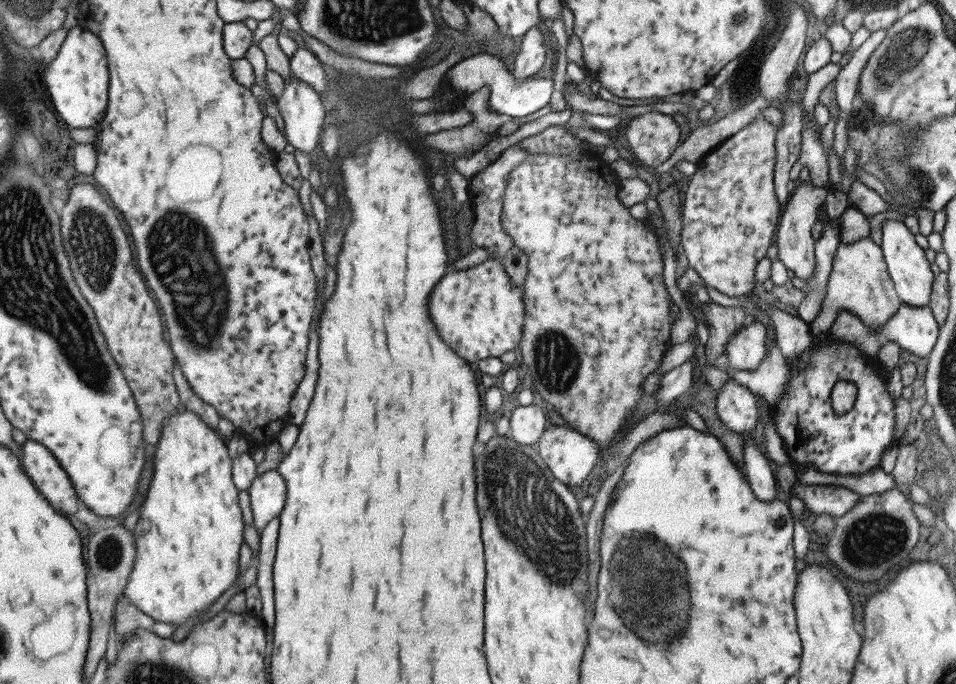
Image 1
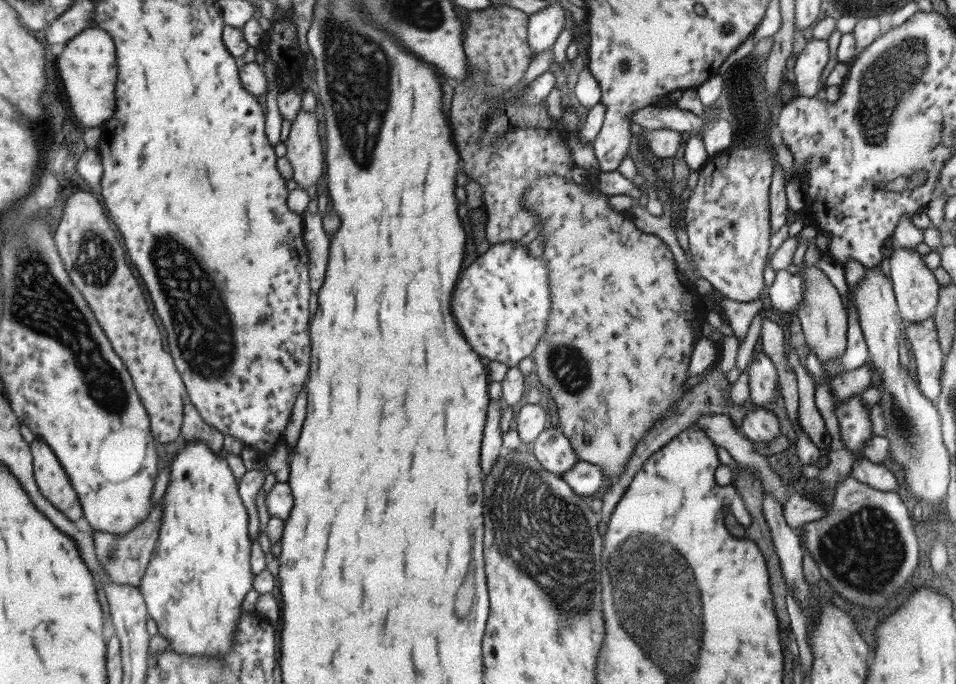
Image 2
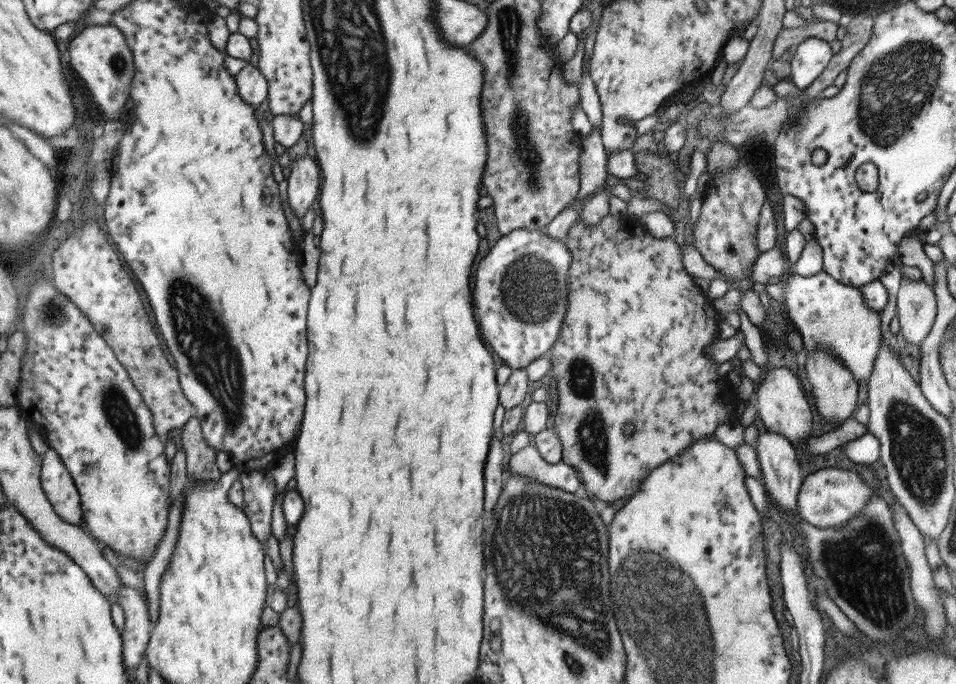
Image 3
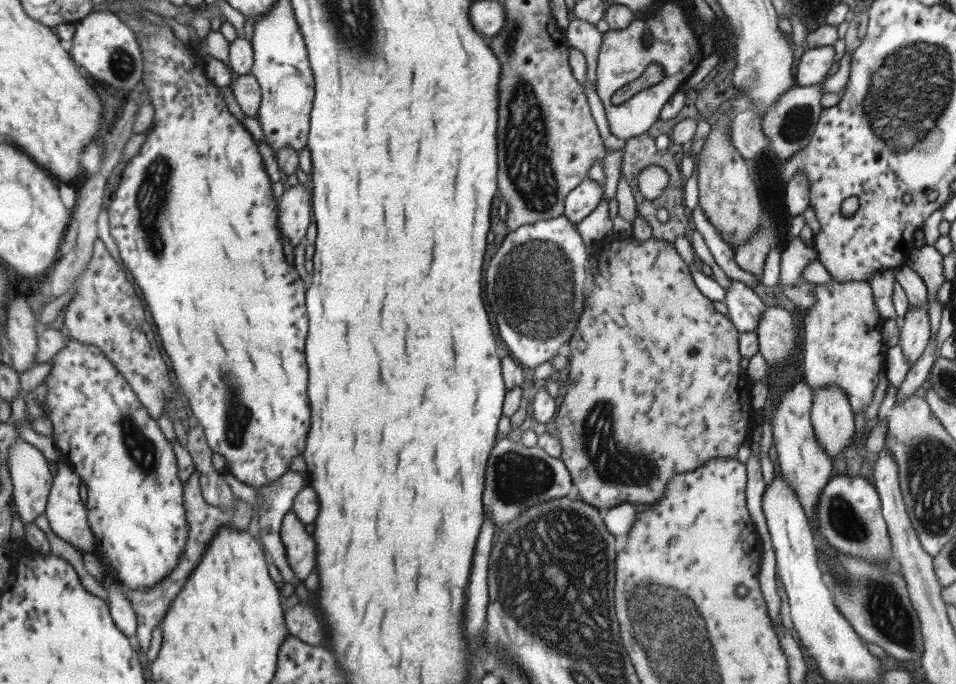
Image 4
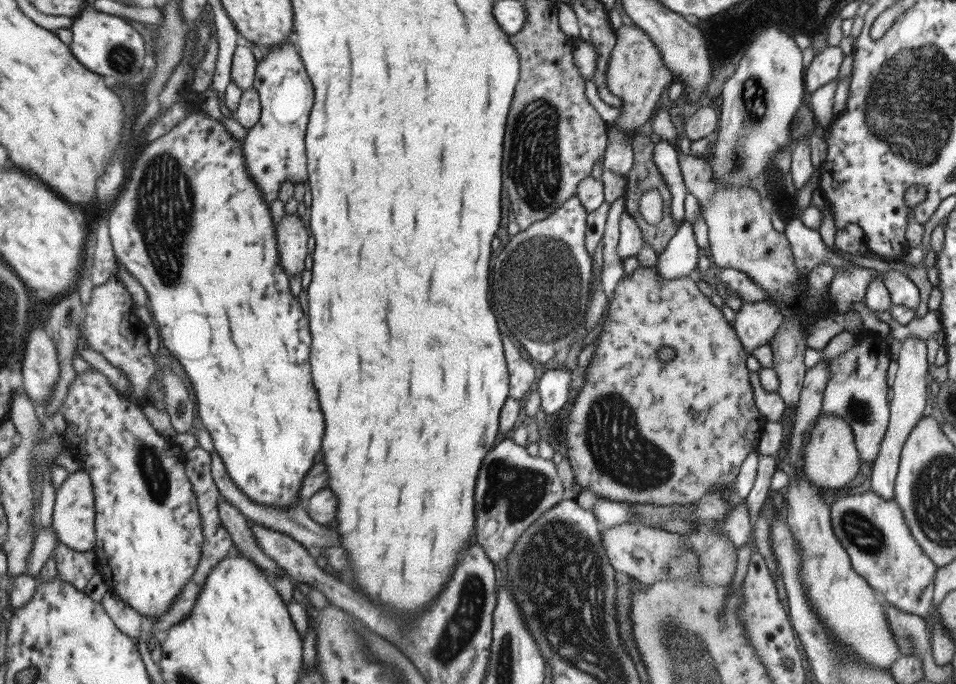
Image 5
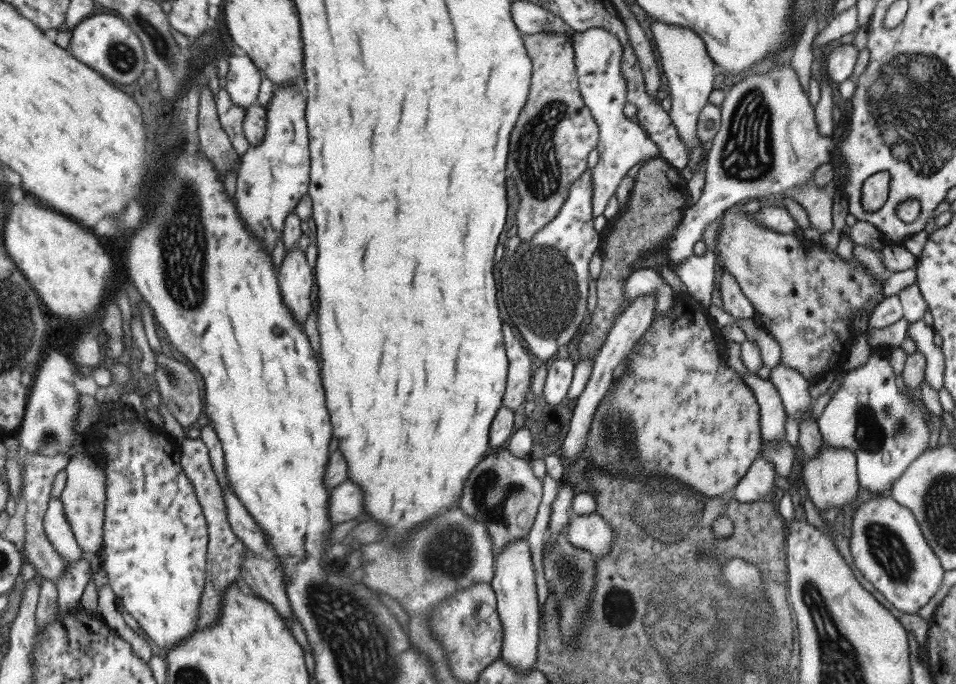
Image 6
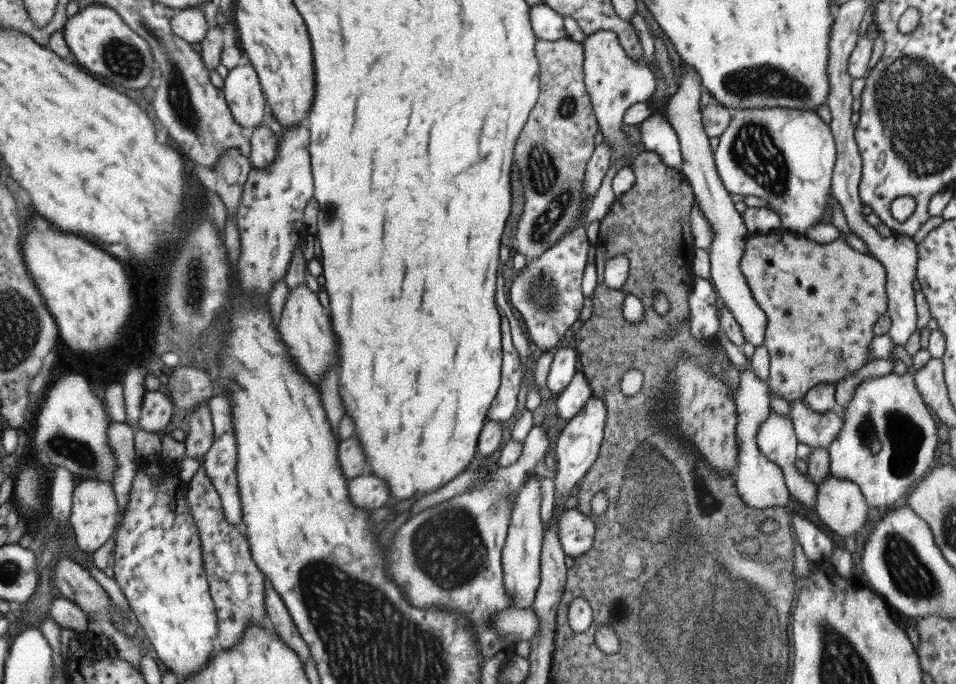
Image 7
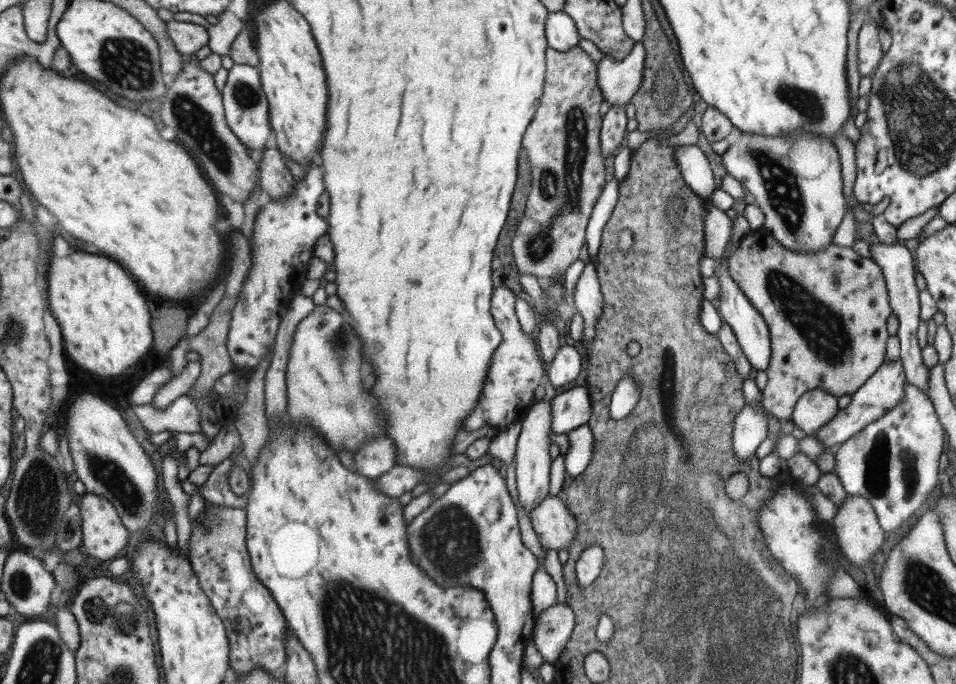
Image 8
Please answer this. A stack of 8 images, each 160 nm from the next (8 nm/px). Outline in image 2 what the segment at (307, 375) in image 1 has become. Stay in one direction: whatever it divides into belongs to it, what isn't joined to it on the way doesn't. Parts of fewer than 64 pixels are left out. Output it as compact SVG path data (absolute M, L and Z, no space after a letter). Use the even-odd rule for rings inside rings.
M303 211L301 217L301 238L309 256L308 281L310 290L316 293L325 278L329 239L323 233L322 219L317 211Z

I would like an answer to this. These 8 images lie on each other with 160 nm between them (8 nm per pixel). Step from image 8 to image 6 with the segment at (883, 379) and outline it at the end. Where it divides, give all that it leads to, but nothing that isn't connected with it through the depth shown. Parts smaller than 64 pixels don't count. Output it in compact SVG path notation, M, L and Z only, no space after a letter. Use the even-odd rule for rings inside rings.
M778 362L771 368L768 381L773 383L779 393L785 414L797 424L803 417L811 417L812 402L807 394L807 382L801 378L801 374Z

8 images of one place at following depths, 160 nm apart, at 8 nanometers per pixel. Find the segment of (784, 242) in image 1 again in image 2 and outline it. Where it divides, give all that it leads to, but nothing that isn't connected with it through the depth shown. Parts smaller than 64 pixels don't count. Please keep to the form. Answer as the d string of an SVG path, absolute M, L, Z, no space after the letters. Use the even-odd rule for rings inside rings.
M809 266L809 268L802 270L801 276L803 276L803 281L805 282L803 302L799 304L797 320L800 321L804 342L809 351L813 351L816 354L821 367L829 359L836 359L845 348L846 310L841 304L841 298L839 298L837 290L819 268Z

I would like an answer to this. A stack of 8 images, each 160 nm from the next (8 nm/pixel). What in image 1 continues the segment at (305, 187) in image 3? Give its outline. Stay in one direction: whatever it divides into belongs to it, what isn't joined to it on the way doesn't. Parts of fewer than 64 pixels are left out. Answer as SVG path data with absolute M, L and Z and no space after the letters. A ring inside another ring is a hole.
M292 74L289 80L284 82L281 94L275 98L278 112L284 122L284 130L287 142L294 149L305 152L310 159L311 152L315 152L315 145L321 134L321 126L323 126L323 106L318 94L309 86Z

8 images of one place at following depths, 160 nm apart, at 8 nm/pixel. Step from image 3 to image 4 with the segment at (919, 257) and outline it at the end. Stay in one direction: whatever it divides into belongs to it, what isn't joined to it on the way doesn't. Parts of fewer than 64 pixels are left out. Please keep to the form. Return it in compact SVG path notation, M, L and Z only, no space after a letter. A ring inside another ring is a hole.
M936 334L928 339L927 346L925 346L913 367L906 373L904 381L897 387L897 398L899 398L899 401L903 400L905 396L914 393L917 387L925 380L928 380L928 373L934 361L935 349Z

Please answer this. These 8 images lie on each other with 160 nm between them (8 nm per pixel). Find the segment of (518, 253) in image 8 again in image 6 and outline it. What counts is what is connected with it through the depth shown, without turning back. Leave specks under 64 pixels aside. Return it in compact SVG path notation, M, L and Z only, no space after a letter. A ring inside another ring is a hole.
M569 34L523 35L530 58L531 78L524 105L509 136L505 174L513 179L519 196L516 236L529 242L560 210L568 188L587 169L587 153L596 147L598 128L581 98Z

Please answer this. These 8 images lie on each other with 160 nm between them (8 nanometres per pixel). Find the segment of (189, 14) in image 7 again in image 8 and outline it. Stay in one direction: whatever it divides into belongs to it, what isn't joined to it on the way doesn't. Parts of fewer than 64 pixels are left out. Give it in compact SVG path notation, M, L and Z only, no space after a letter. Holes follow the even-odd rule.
M171 19L166 23L167 34L179 55L193 55L201 46L207 45L208 33L203 26Z

